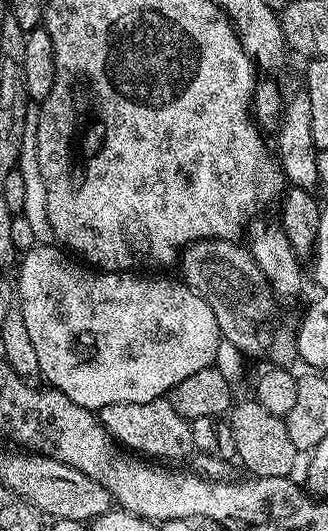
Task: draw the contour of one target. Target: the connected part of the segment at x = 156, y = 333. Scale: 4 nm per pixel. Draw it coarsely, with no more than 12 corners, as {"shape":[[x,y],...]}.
{"shape":[[20,259],[41,374],[83,408],[214,365],[184,281]]}

